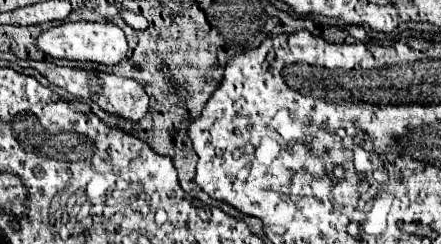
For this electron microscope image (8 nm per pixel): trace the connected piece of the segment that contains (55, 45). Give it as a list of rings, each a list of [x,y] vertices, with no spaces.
[[[62,23],[58,27],[52,27],[50,31],[42,33],[36,39],[36,45],[50,57],[56,59],[74,59],[74,61],[96,61],[104,65],[116,65],[118,61],[124,59],[128,45],[124,31],[116,27],[114,23]]]

